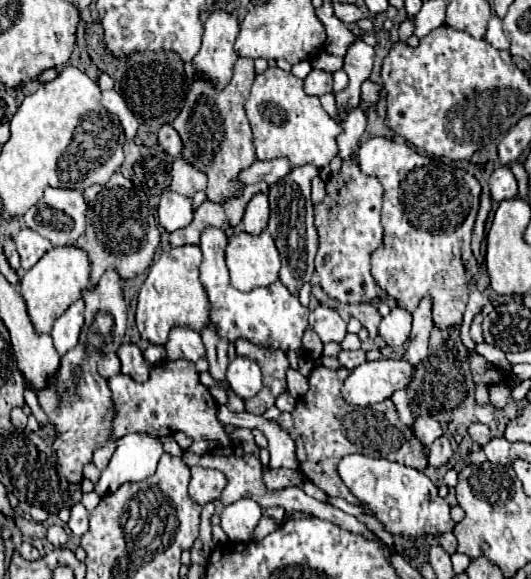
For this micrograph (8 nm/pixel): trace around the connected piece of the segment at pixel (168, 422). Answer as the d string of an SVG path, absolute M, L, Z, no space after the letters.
M185 359L165 361L161 367L151 369L151 377L145 383L135 383L129 375L115 375L109 379L109 387L115 401L115 425L113 437L129 433L147 433L153 437L167 437L183 431L193 441L213 441L219 447L227 447L229 435L217 419L217 403L209 395L207 387L199 383L199 375L193 363Z

